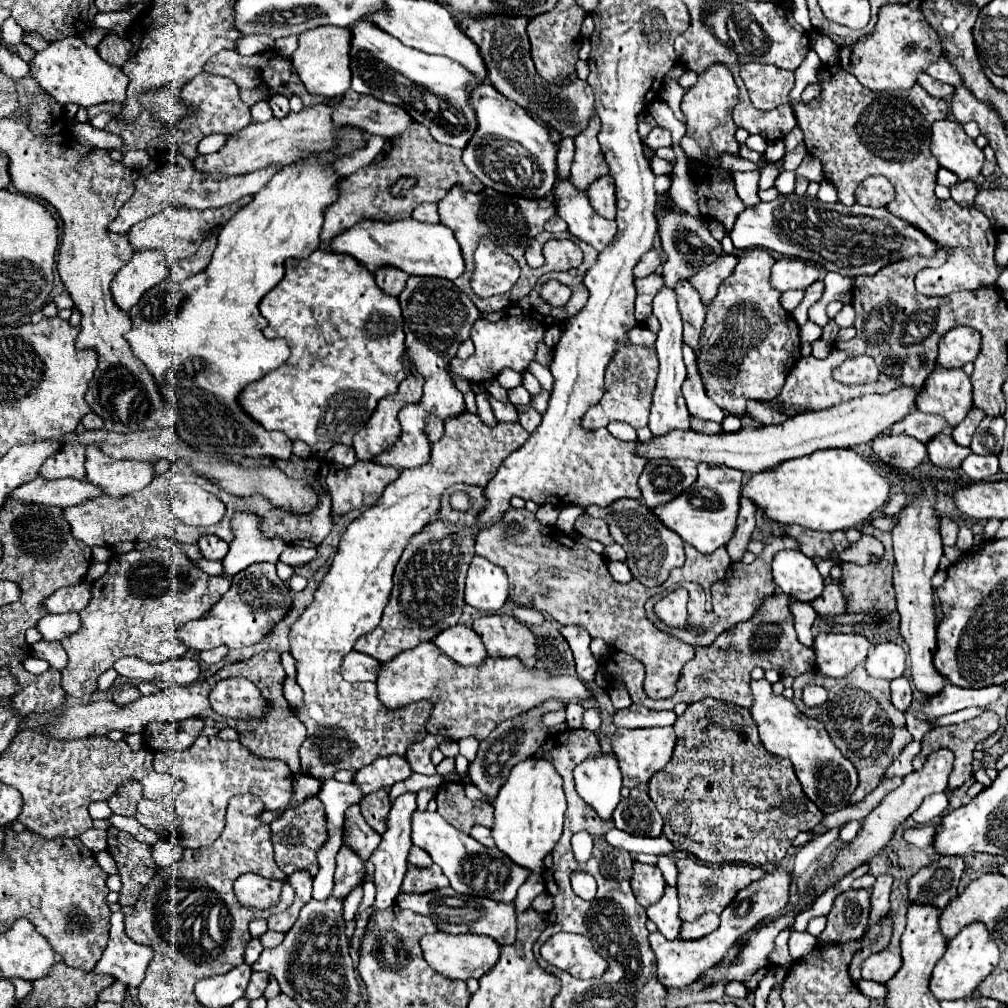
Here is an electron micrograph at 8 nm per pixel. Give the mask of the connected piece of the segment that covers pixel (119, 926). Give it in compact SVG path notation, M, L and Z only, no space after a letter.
M121 910L111 912L111 932L109 944L95 966L99 974L111 974L127 988L137 988L145 976L145 970L153 958L153 950L133 942L123 932L123 914Z

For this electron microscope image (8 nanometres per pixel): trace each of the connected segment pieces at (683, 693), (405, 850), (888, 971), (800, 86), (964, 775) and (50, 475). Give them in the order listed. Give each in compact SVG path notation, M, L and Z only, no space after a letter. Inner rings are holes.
M783 592L773 594L761 604L761 608L751 620L741 622L735 628L723 632L721 636L717 636L717 640L711 646L695 648L695 658L683 666L681 678L677 682L677 692L671 698L653 700L643 690L639 690L639 674L633 674L633 658L629 658L629 654L615 652L611 660L605 662L605 672L609 672L609 680L617 676L625 678L625 686L631 694L633 704L643 704L645 708L651 708L651 710L673 710L673 706L679 702L691 704L707 696L717 698L721 702L731 702L731 704L749 708L753 702L753 696L749 690L753 668L757 666L761 666L763 670L773 668L779 674L791 674L791 676L801 676L815 668L815 652L797 640L797 634L793 628L793 614L789 610L791 600L793 598L785 596Z
M411 792L399 796L393 802L393 808L391 808L389 818L387 818L387 826L389 828L383 834L381 844L371 854L371 862L375 864L375 880L373 882L375 882L375 888L377 888L377 896L375 896L375 904L371 908L371 914L375 914L377 910L385 910L391 904L395 904L395 898L397 898L397 894L401 890L401 882L403 882L403 876L407 872L407 854L409 854L409 848L411 848L411 840L409 840L411 814L413 814L415 808L417 808L415 794L411 794Z
M881 950L863 962L861 978L885 984L897 974L899 968L901 968L901 956L893 954L891 950Z
M811 48L809 54L805 56L805 60L801 62L801 66L795 70L795 88L791 90L791 98L793 100L799 100L801 98L801 92L805 90L805 86L817 82L817 72L821 68L821 60L817 56L817 52Z
M985 710L981 716L969 720L969 722L963 722L963 724L953 724L953 726L937 726L933 728L931 732L925 734L921 746L921 754L913 760L913 766L915 770L921 770L925 760L935 752L935 750L941 750L941 748L949 748L953 754L955 754L955 760L953 764L952 771L949 776L947 790L957 790L961 788L969 778L973 778L973 770L971 770L971 764L973 764L973 750L977 744L981 744L983 740L987 740L989 736L993 736L997 730L999 730L999 716L991 710Z
M65 446L61 452L57 452L53 458L45 460L45 464L39 470L39 476L47 480L57 478L85 478L85 446Z

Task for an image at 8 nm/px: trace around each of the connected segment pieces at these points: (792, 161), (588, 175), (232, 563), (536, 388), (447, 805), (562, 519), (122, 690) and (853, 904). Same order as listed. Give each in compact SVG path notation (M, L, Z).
M797 144L795 150L791 150L789 154L783 156L783 170L797 170L797 166L801 164L801 160L805 158L807 150L805 150L805 144Z
M593 116L589 128L575 138L575 160L571 166L569 180L579 192L587 192L587 188L589 188L589 184L593 184L593 180L605 176L609 172L609 166L601 154L599 142L597 142L599 126L601 126L599 118Z
M237 512L233 516L231 528L235 538L229 544L227 556L221 560L223 576L231 578L257 562L277 564L279 554L287 544L281 538L263 538L263 534L259 532L259 522L261 520L255 514Z
M525 370L525 372L521 372L521 386L531 394L531 396L535 396L535 394L539 394L541 392L541 386L539 386L539 380L529 372L529 370Z
M461 782L441 784L437 790L437 812L457 830L469 832L475 824L491 828L494 821L494 808L491 804L469 799Z
M569 504L569 506L563 506L559 518L557 518L557 528L561 528L561 532L565 534L573 534L573 524L577 520L577 516L583 514L583 508L581 506L575 506L575 504Z
M123 682L123 684L117 684L113 688L113 702L115 704L125 706L125 704L131 704L135 700L139 700L139 690L131 682Z
M847 890L843 894L839 894L833 902L833 908L831 912L827 914L827 920L833 922L833 926L829 926L827 922L827 928L823 934L819 934L819 944L829 944L829 942L835 942L835 944L843 944L843 942L849 942L849 940L857 940L863 936L863 932L867 930L867 920L869 920L869 890Z

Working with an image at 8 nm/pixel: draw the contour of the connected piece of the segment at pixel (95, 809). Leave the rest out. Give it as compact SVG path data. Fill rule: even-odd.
M95 802L93 806L89 806L89 812L91 812L91 818L93 818L93 820L113 816L113 812L111 812L111 808L109 808L107 802Z

